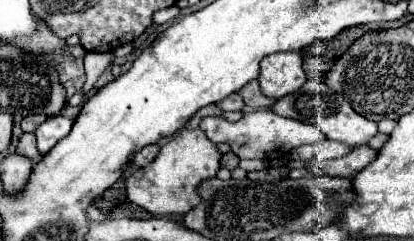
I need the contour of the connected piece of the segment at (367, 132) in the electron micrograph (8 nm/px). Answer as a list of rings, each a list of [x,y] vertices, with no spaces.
[[[307,81],[299,91],[289,93],[281,99],[277,99],[277,103],[273,105],[273,111],[289,117],[289,119],[297,119],[297,121],[305,121],[305,123],[313,123],[317,125],[323,135],[331,141],[339,141],[347,147],[359,147],[359,145],[367,145],[369,139],[373,139],[373,135],[377,135],[377,123],[361,117],[359,113],[355,113],[351,109],[351,105],[343,99],[343,95],[331,91],[325,81]]]

